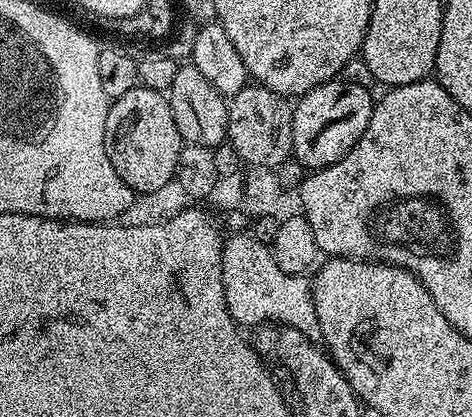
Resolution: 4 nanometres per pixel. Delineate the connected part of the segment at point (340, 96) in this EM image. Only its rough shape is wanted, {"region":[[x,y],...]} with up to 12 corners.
{"region":[[324,82],[293,106],[292,157],[335,164],[367,132],[370,87]]}

